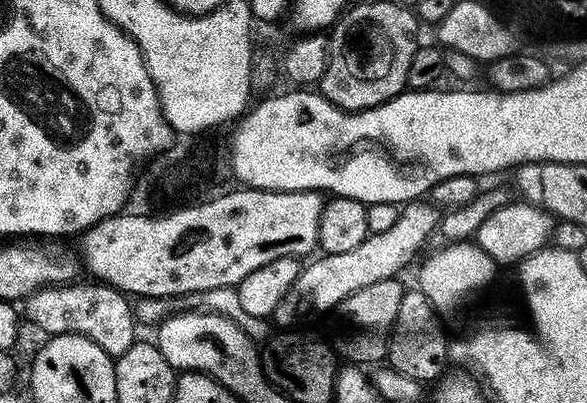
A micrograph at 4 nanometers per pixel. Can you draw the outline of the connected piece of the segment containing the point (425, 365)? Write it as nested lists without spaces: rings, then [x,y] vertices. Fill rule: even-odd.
[[[406,289],[399,304],[399,316],[395,316],[395,324],[389,335],[388,365],[394,366],[403,376],[411,376],[411,380],[416,382],[436,383],[446,373],[445,365],[449,362],[449,342],[445,339],[445,330],[440,321],[442,319],[421,290]]]

